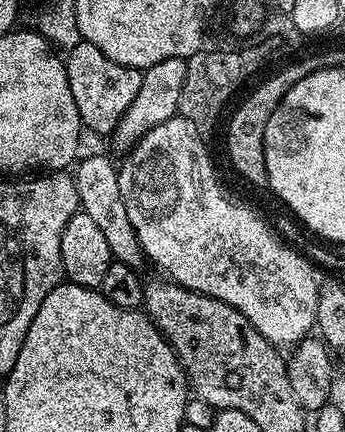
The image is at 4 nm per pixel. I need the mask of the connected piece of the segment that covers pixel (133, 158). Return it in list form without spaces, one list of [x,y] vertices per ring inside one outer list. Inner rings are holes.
[[[173,116],[167,122],[163,122],[159,126],[155,126],[151,130],[147,130],[147,134],[143,134],[143,138],[128,149],[125,161],[120,161],[117,177],[119,178],[119,190],[123,194],[123,202],[127,206],[127,218],[131,218],[131,226],[135,230],[135,234],[139,238],[139,246],[145,253],[146,261],[158,264],[162,268],[164,275],[172,280],[175,284],[182,284],[185,288],[190,288],[193,292],[201,292],[204,296],[210,296],[216,300],[227,302],[235,310],[239,310],[249,319],[251,326],[255,326],[255,330],[259,330],[259,334],[263,334],[263,338],[267,338],[272,344],[278,346],[296,346],[306,339],[314,331],[317,318],[316,308],[320,298],[321,284],[317,280],[317,272],[313,269],[313,264],[305,256],[300,256],[293,248],[288,248],[255,213],[249,208],[244,208],[241,204],[236,204],[233,200],[225,197],[225,188],[220,183],[214,183],[213,174],[210,172],[209,161],[202,160],[196,155],[194,139],[192,131],[189,129],[185,121],[178,120]]]

